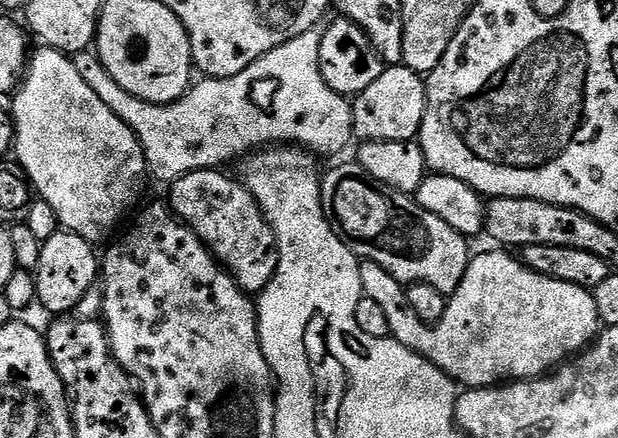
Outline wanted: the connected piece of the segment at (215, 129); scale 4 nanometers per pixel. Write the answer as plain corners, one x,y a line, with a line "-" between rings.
320,27
307,30
294,40
263,54
263,58
251,62
247,70
231,78
198,79
189,91
173,104
156,104
143,98
135,98
135,94
127,94
127,90
123,90
123,86
119,86
119,82
115,82
115,78
107,74
96,51
76,53
75,63
87,86
91,86
91,89
99,94
100,101
109,106
134,132
145,152
148,175
172,182
195,170
225,166
228,160
233,160
236,156
241,158
266,146
300,146
318,157
333,156
336,152
343,151
349,140
354,139
353,106
346,97
336,93
320,73
321,35

